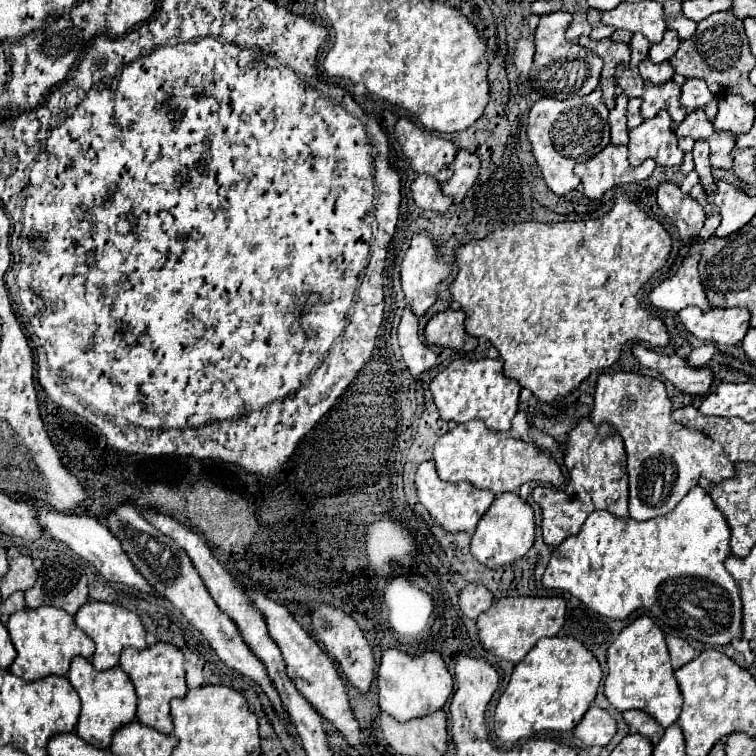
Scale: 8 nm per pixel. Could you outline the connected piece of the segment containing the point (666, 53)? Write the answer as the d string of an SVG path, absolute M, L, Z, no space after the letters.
M666 30L666 34L664 34L662 42L658 42L658 44L652 44L648 58L650 58L652 62L670 60L670 58L676 54L676 50L678 50L678 44L680 44L680 40L678 40L678 34L676 34L674 30Z

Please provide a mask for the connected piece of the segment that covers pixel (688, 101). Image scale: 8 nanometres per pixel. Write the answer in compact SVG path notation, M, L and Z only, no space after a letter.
M686 78L684 86L682 86L680 104L682 104L686 110L702 108L702 110L706 112L706 116L708 116L710 120L714 120L714 116L716 116L716 106L718 106L718 96L708 90L708 86L706 86L704 80L700 80L700 78Z

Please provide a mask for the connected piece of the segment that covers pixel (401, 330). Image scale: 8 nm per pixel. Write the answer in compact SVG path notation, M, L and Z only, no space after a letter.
M408 308L404 310L402 320L398 324L398 342L402 348L404 362L414 380L418 380L422 372L430 370L436 364L436 354L424 344L422 336L418 334L418 318Z

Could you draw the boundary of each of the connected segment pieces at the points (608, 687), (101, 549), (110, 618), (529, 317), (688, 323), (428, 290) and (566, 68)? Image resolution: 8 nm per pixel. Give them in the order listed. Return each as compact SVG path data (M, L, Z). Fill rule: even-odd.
M638 616L610 644L604 694L608 702L620 712L632 708L644 710L664 728L676 722L682 706L682 694L676 684L674 670L670 666L670 654L664 642L664 632L648 616Z
M38 506L36 508L36 520L40 526L44 526L42 530L48 532L52 538L68 544L78 556L82 556L86 562L94 564L98 568L98 572L108 580L108 582L122 582L122 584L130 584L142 592L150 592L154 594L152 586L142 578L142 574L138 574L134 570L134 564L128 560L126 552L122 550L120 542L110 534L110 530L98 522L94 516L90 514L62 514L52 510L50 506Z
M86 602L80 606L80 610L76 612L76 626L80 630L84 630L96 644L96 652L92 656L92 664L96 670L108 670L112 666L118 664L120 658L120 650L126 646L134 646L138 650L146 648L146 640L144 640L144 626L140 622L140 618L118 606L118 604L110 604L110 602Z
M618 196L612 210L606 212L602 218L596 220L578 220L578 222L520 222L514 226L506 226L502 230L494 230L490 232L486 238L482 240L472 240L468 244L462 244L454 250L454 260L458 266L458 274L454 278L454 282L448 286L454 302L460 304L460 308L466 312L466 332L470 336L484 336L492 342L492 346L498 348L500 358L504 362L504 374L512 380L516 380L520 386L530 388L534 392L536 398L548 402L554 400L558 396L564 396L568 392L572 392L592 370L596 368L606 368L612 366L618 356L620 356L620 348L627 341L637 340L648 342L652 347L666 346L668 344L668 332L666 326L660 318L652 316L648 310L640 308L636 294L638 290L652 278L652 274L662 268L666 264L666 258L670 254L672 248L672 240L668 236L668 232L662 228L660 222L656 222L654 218L646 216L634 202L628 200L628 196Z
M688 306L678 312L678 318L698 340L734 346L746 336L750 314L746 308L710 308L702 312L696 306Z
M416 234L402 260L400 280L406 304L418 318L436 302L438 282L444 280L448 272L450 266L438 258L428 234Z
M566 10L540 16L536 28L536 54L530 70L530 82L534 90L540 90L540 96L550 96L556 100L566 100L572 96L586 96L598 86L602 60L588 48L578 46L578 42L568 42L564 32L570 24L572 16Z

